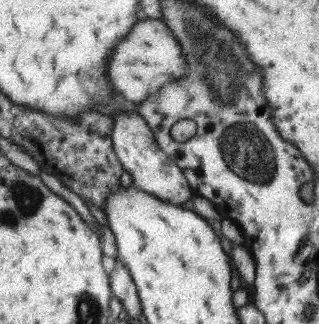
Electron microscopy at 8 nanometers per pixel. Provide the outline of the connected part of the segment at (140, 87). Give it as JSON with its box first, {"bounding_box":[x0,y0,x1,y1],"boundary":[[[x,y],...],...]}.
{"bounding_box":[107,16,187,103],"boundary":[[[145,16],[139,19],[110,55],[107,78],[114,91],[124,95],[128,101],[140,103],[168,82],[183,78],[187,72],[187,63],[179,45],[162,20],[146,19]]]}

